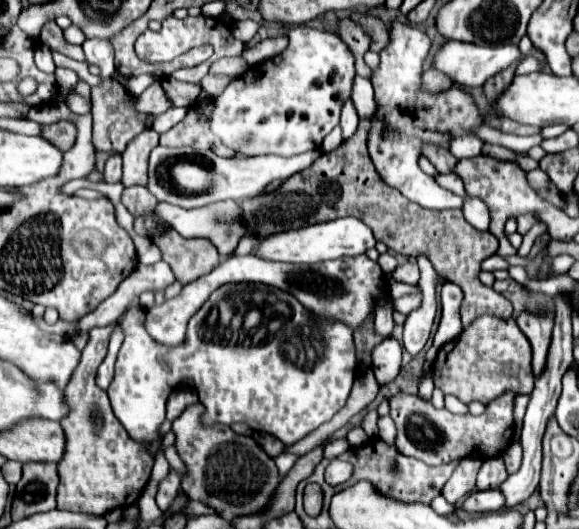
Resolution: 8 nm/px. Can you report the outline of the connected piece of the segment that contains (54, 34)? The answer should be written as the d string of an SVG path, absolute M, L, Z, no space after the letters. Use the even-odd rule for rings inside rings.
M48 22L44 28L42 28L42 34L40 34L40 40L42 44L46 44L50 50L56 50L60 54L66 54L74 60L84 60L84 52L82 52L82 46L72 46L64 40L62 36L62 28L58 28L56 22Z

